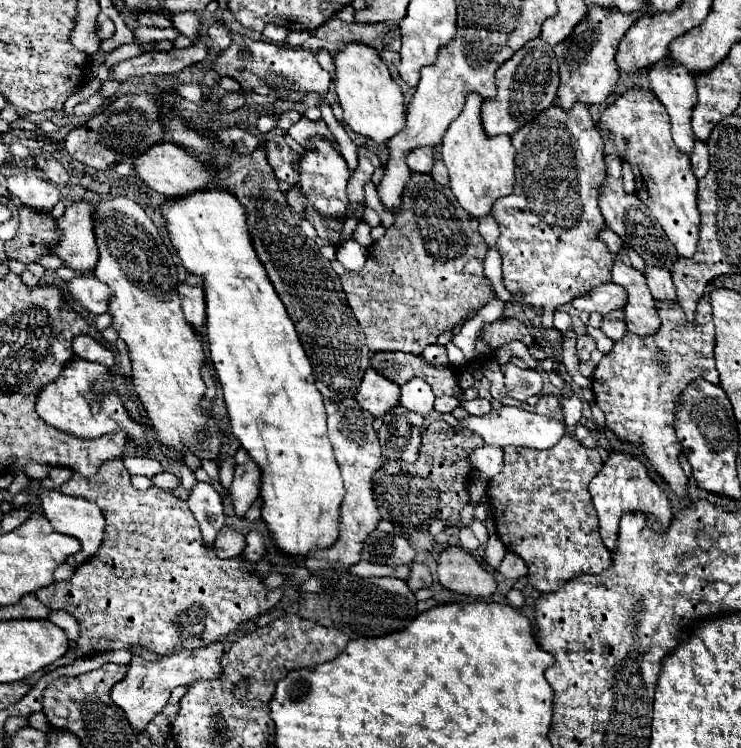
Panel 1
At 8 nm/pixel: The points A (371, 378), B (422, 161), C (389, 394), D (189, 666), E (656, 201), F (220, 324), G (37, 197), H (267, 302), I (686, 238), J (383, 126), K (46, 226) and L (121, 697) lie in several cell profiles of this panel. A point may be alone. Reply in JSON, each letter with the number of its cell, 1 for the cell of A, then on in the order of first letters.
{"A":1,"B":2,"C":1,"D":3,"E":4,"F":5,"G":6,"H":5,"I":4,"J":7,"K":8,"L":3}

